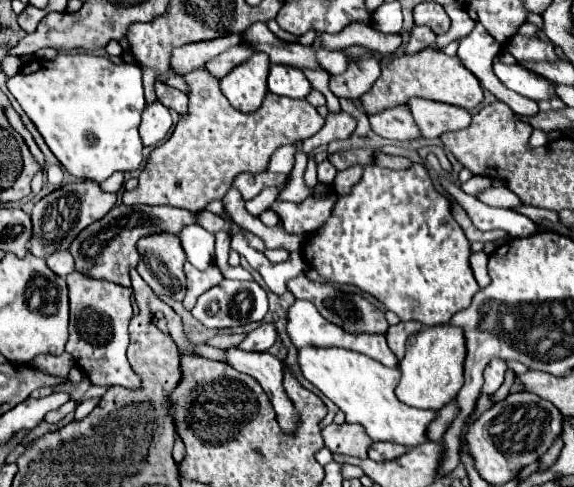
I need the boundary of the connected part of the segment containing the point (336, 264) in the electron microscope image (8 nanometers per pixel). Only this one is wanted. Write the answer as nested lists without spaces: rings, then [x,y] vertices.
[[[413,163],[407,171],[391,171],[391,169],[385,169],[385,167],[379,167],[379,165],[367,165],[365,167],[365,173],[363,173],[363,179],[353,187],[353,191],[345,197],[339,197],[335,207],[333,207],[333,213],[329,217],[329,221],[317,231],[313,233],[311,237],[307,237],[305,245],[303,245],[303,257],[313,265],[317,267],[319,275],[323,275],[329,283],[339,283],[339,285],[355,285],[367,293],[371,293],[375,299],[379,299],[389,311],[397,313],[401,321],[419,321],[423,323],[425,327],[433,327],[433,325],[445,325],[451,321],[453,313],[461,311],[461,309],[467,309],[471,305],[471,299],[473,295],[479,291],[479,285],[471,273],[471,267],[469,267],[469,241],[463,233],[461,227],[457,227],[453,215],[451,215],[451,205],[449,205],[449,199],[439,193],[431,179],[429,179],[429,173],[423,165],[419,163]]]

